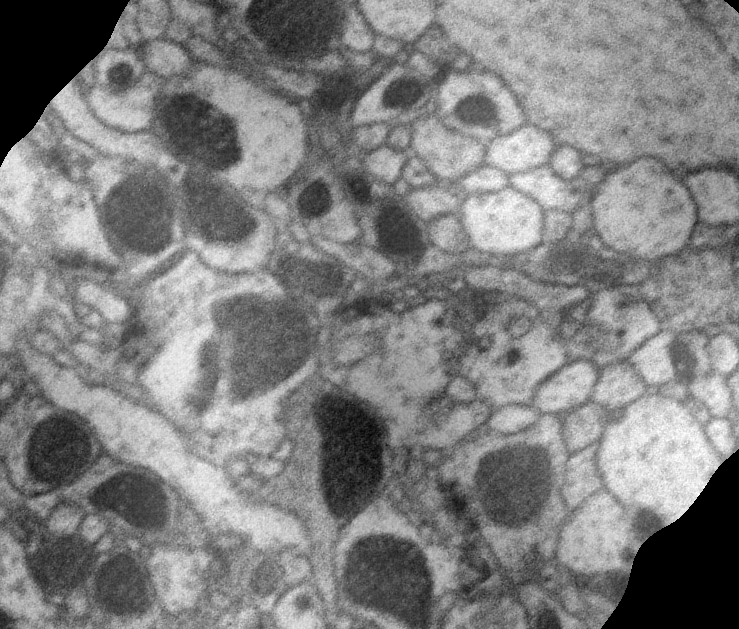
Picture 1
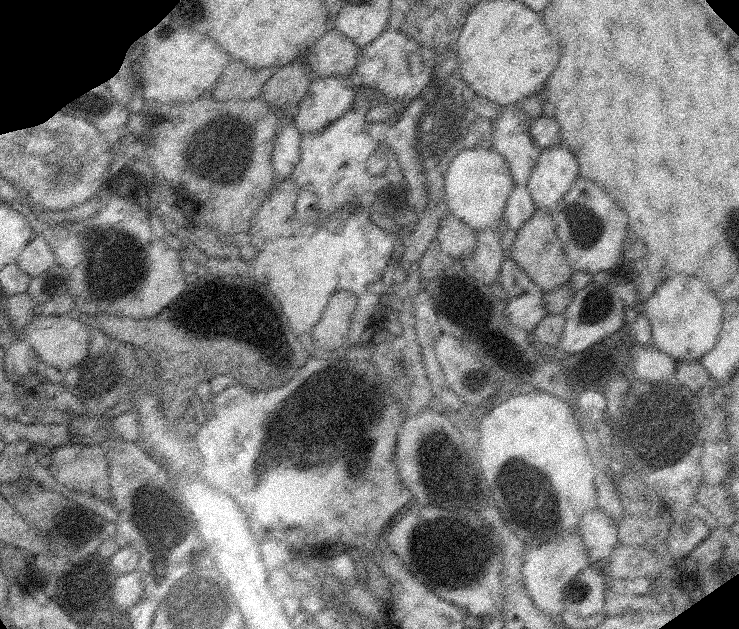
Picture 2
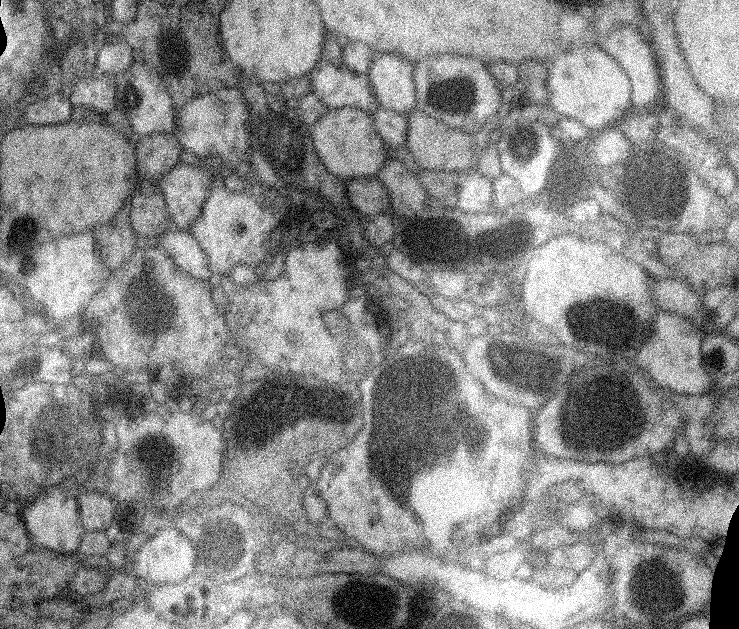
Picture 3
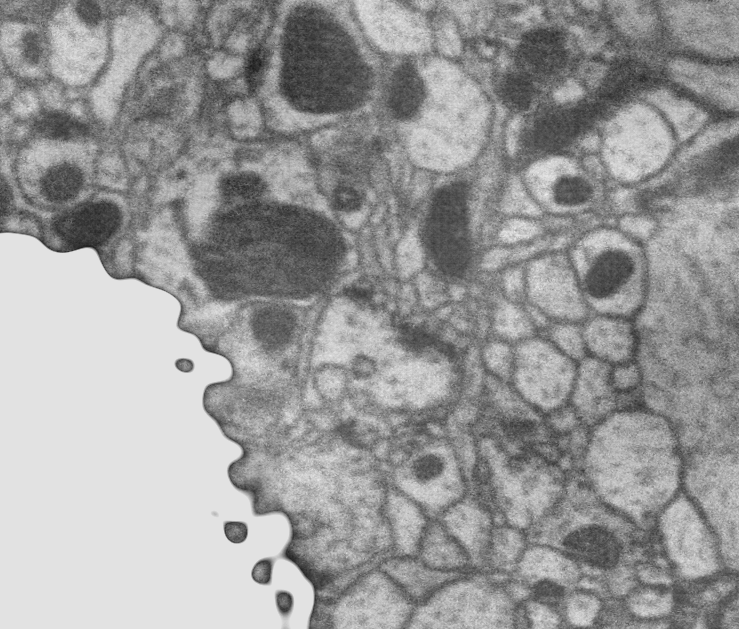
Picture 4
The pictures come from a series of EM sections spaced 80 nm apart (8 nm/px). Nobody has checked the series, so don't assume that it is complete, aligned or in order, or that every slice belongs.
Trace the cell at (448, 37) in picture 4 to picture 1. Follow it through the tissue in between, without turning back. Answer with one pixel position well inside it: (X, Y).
(166, 58)

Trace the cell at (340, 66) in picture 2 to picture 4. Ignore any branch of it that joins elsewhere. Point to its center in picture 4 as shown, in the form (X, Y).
(506, 545)

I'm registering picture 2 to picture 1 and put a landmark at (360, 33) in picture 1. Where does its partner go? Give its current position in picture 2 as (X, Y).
(648, 357)

